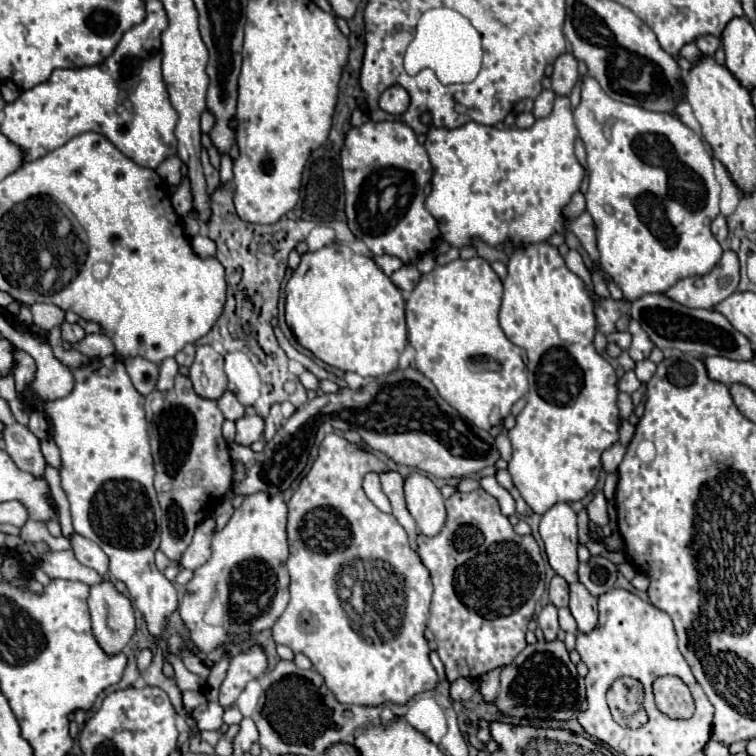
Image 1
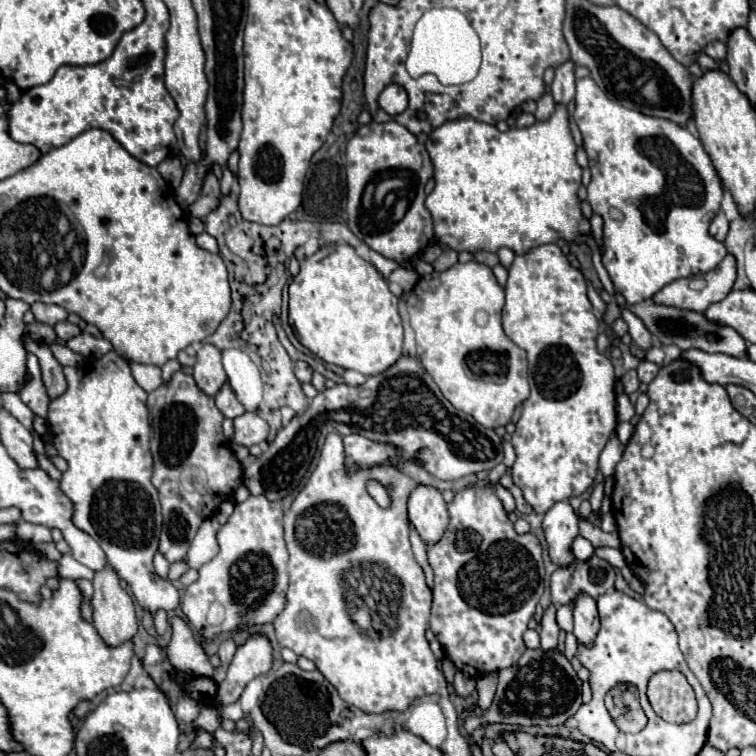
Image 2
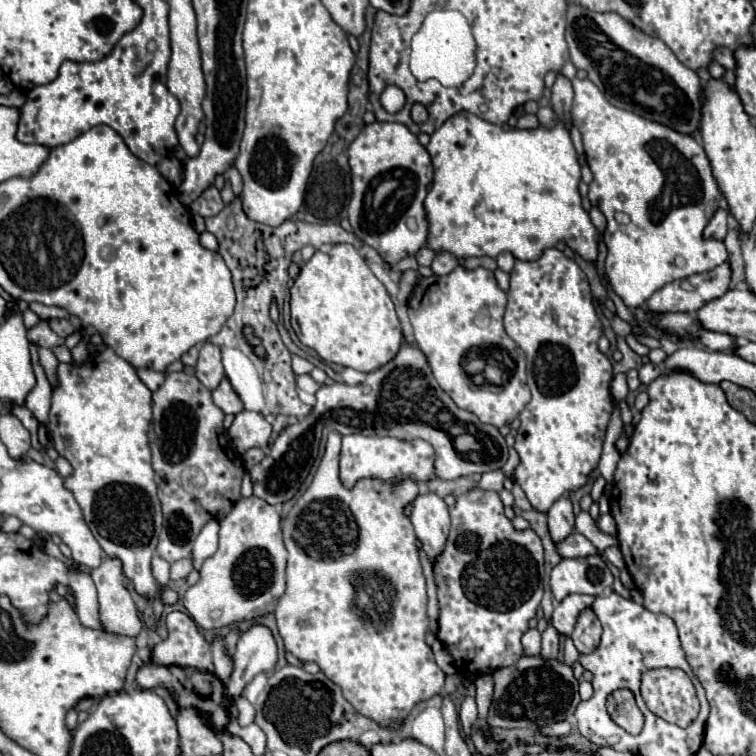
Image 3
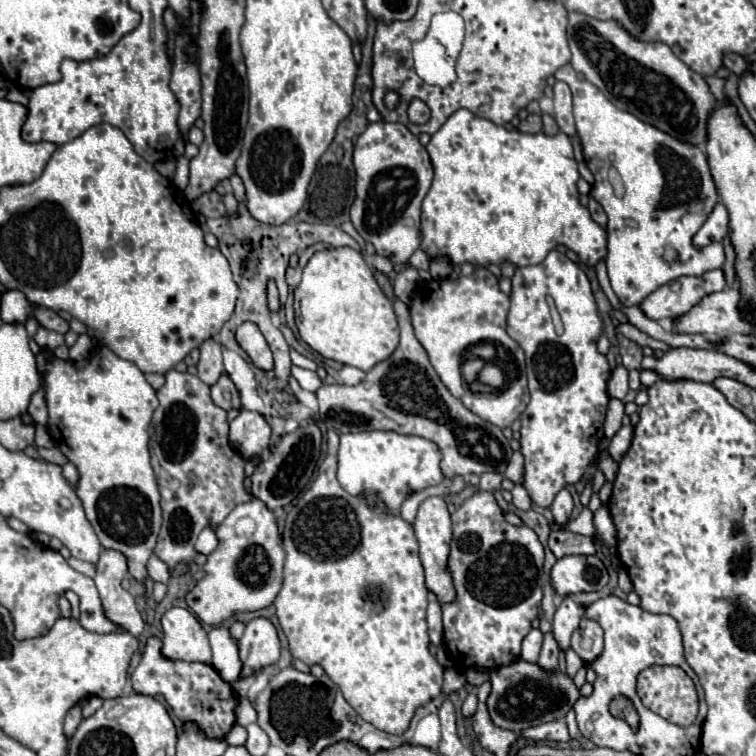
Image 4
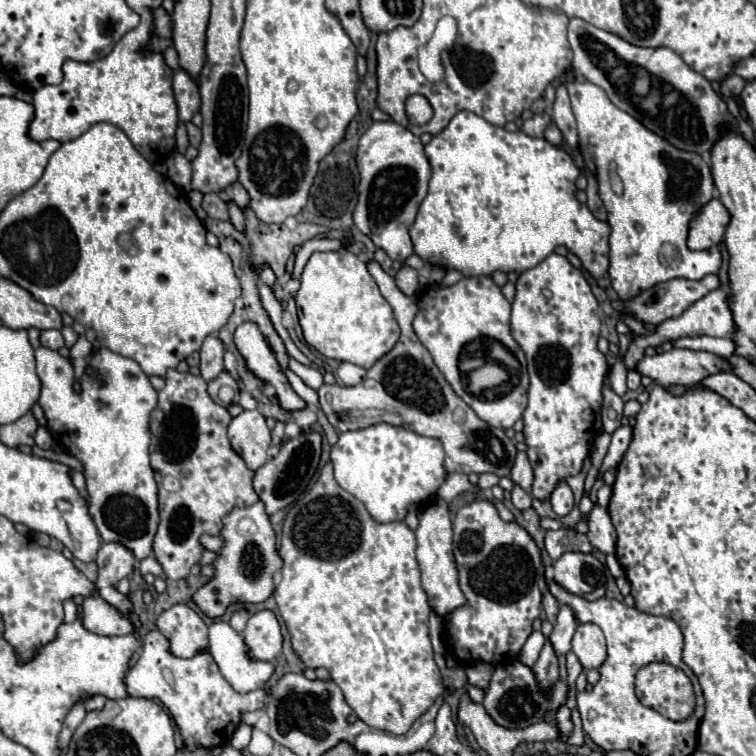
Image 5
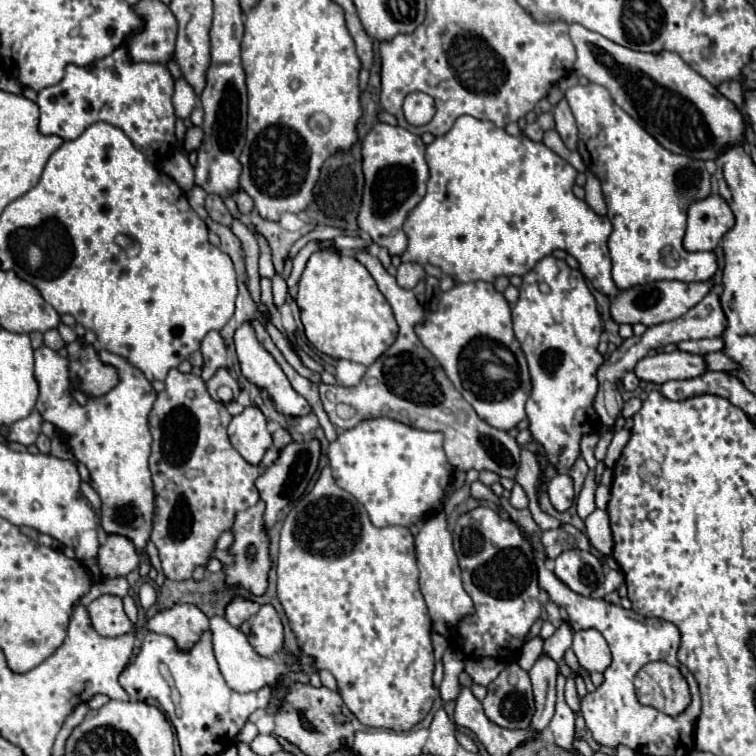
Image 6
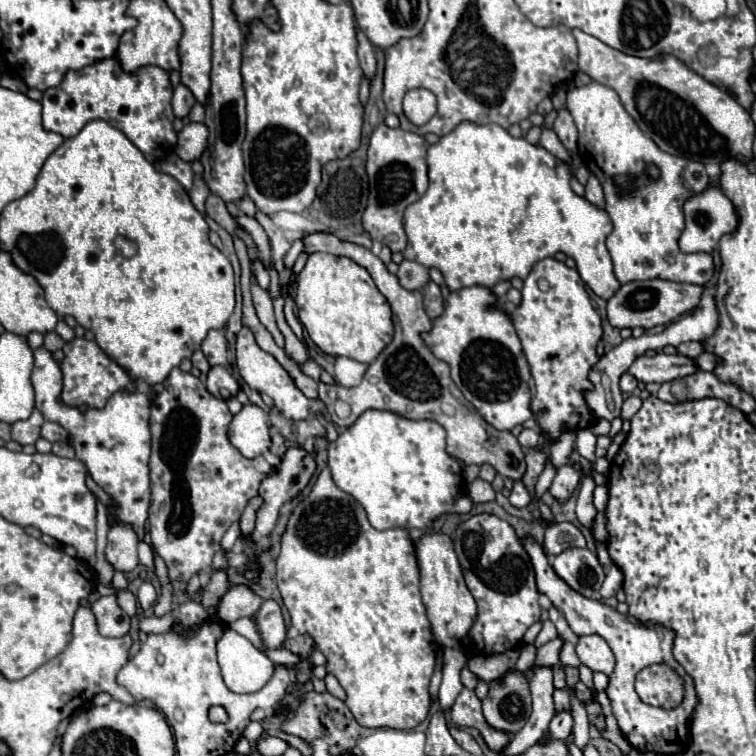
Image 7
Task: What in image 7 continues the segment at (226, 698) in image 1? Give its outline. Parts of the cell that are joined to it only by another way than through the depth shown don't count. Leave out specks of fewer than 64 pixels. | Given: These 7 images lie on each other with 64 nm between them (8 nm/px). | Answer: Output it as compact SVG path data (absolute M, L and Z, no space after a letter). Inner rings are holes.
M264 600L256 616L256 626L260 630L262 642L268 648L280 648L286 640L286 624L282 618L282 610L274 600Z

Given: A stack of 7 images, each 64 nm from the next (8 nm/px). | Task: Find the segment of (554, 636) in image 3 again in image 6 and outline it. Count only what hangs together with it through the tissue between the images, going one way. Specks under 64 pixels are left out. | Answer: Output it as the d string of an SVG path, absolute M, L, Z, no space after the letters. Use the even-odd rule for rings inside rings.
M540 656L536 664L532 666L530 680L532 680L532 692L536 700L536 712L532 716L530 728L536 730L538 734L550 724L554 716L554 706L556 706L556 672L558 666L554 660L548 656Z

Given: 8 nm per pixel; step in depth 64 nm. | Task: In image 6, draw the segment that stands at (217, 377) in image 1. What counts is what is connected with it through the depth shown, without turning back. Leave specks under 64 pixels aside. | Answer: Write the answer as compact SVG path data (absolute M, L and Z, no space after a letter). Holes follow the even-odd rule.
M212 330L204 336L202 340L202 356L204 356L204 368L202 368L202 380L210 380L212 374L218 368L226 366L226 346L224 346L224 338L220 336L220 332Z

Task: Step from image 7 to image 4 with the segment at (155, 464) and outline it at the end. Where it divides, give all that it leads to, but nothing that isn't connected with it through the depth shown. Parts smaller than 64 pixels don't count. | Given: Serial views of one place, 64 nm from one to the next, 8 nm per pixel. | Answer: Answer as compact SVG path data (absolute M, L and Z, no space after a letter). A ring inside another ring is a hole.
M166 372L166 384L158 390L160 406L152 414L152 438L150 438L150 454L152 468L158 474L158 486L162 494L162 530L156 542L154 554L174 570L178 564L192 564L198 556L194 542L204 528L216 530L220 522L232 512L236 504L244 504L254 496L244 486L244 458L230 446L228 442L228 420L226 410L218 408L210 398L210 386L204 384L198 376L188 372Z

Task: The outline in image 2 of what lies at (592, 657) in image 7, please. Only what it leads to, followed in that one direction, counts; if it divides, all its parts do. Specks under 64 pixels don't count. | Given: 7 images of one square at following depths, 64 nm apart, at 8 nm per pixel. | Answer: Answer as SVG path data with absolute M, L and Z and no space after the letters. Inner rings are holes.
M578 594L574 598L574 636L578 644L590 648L592 640L596 640L596 632L600 630L596 602L590 596Z

